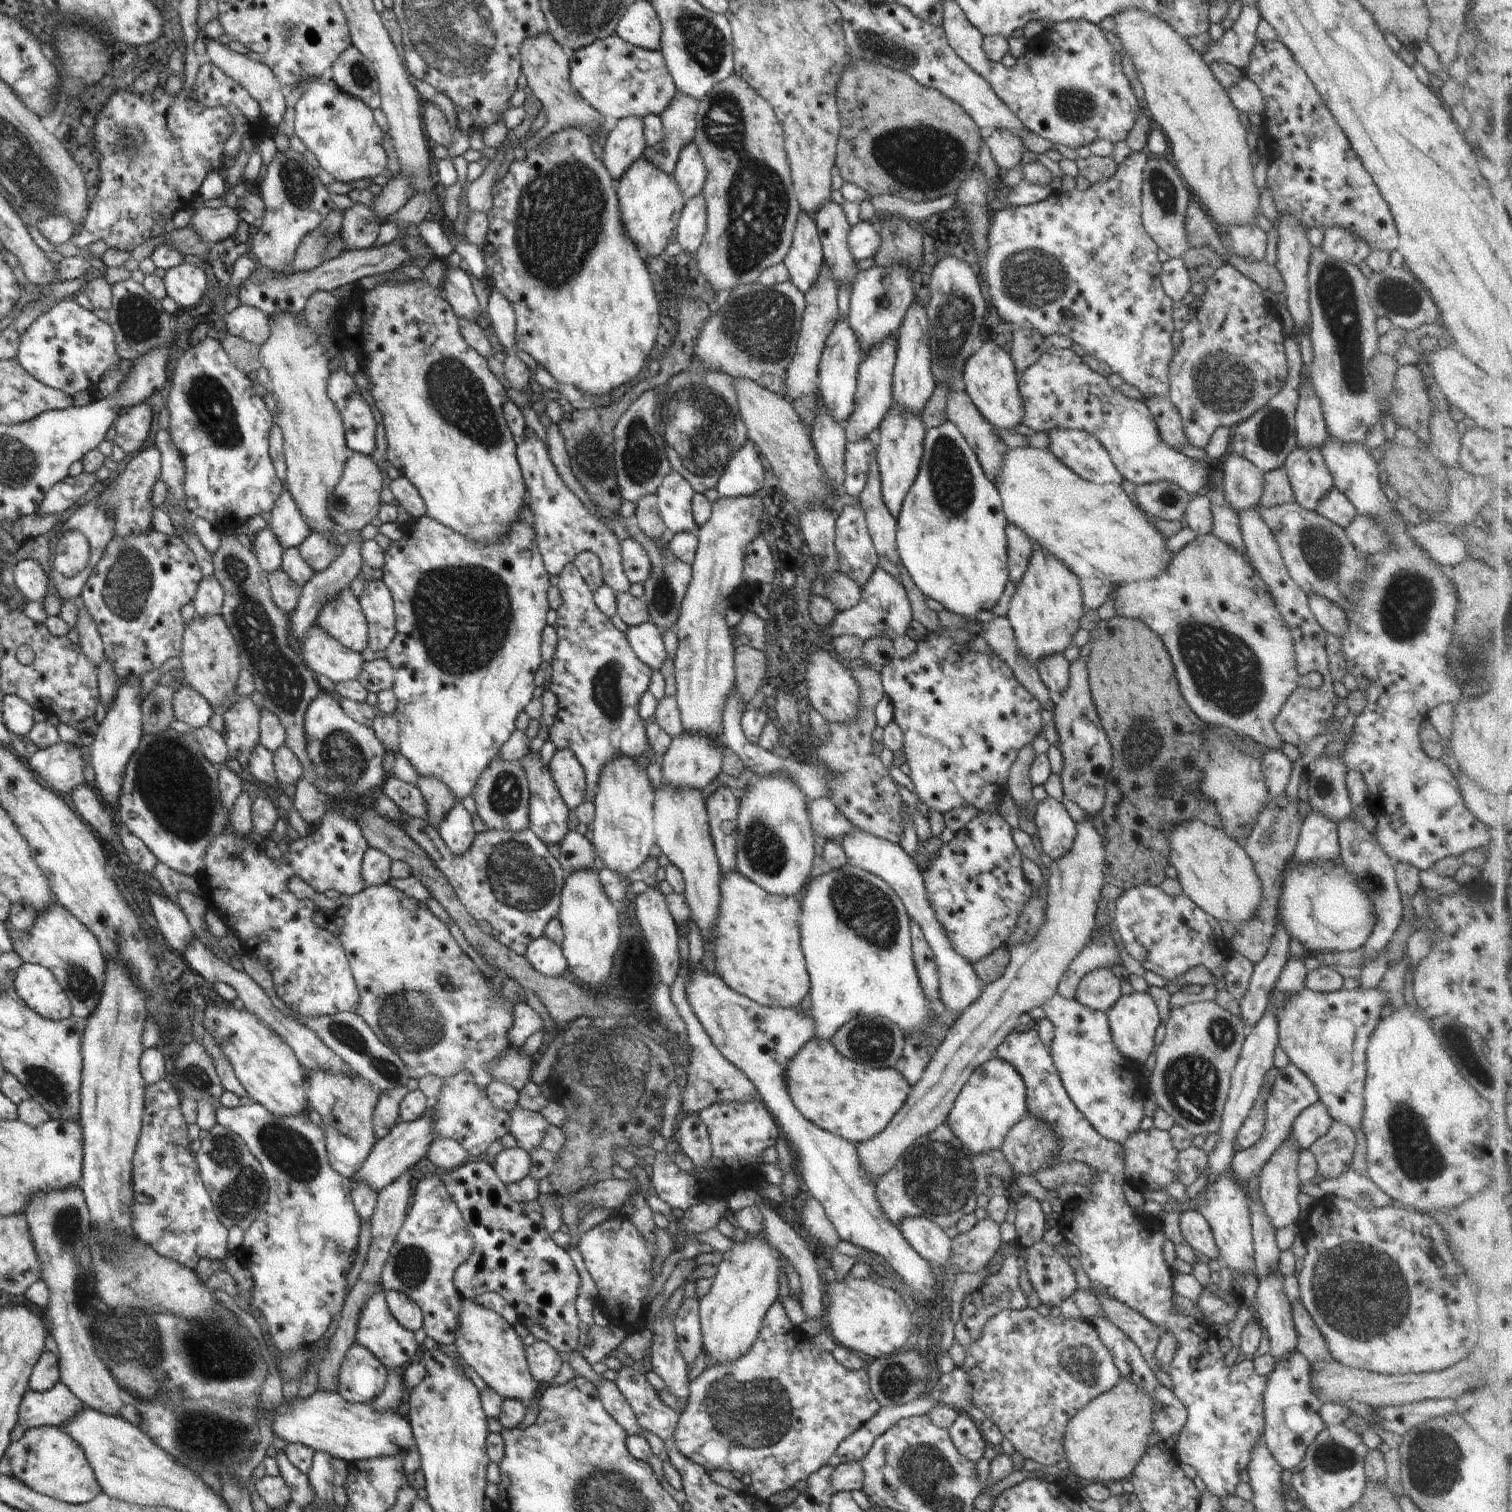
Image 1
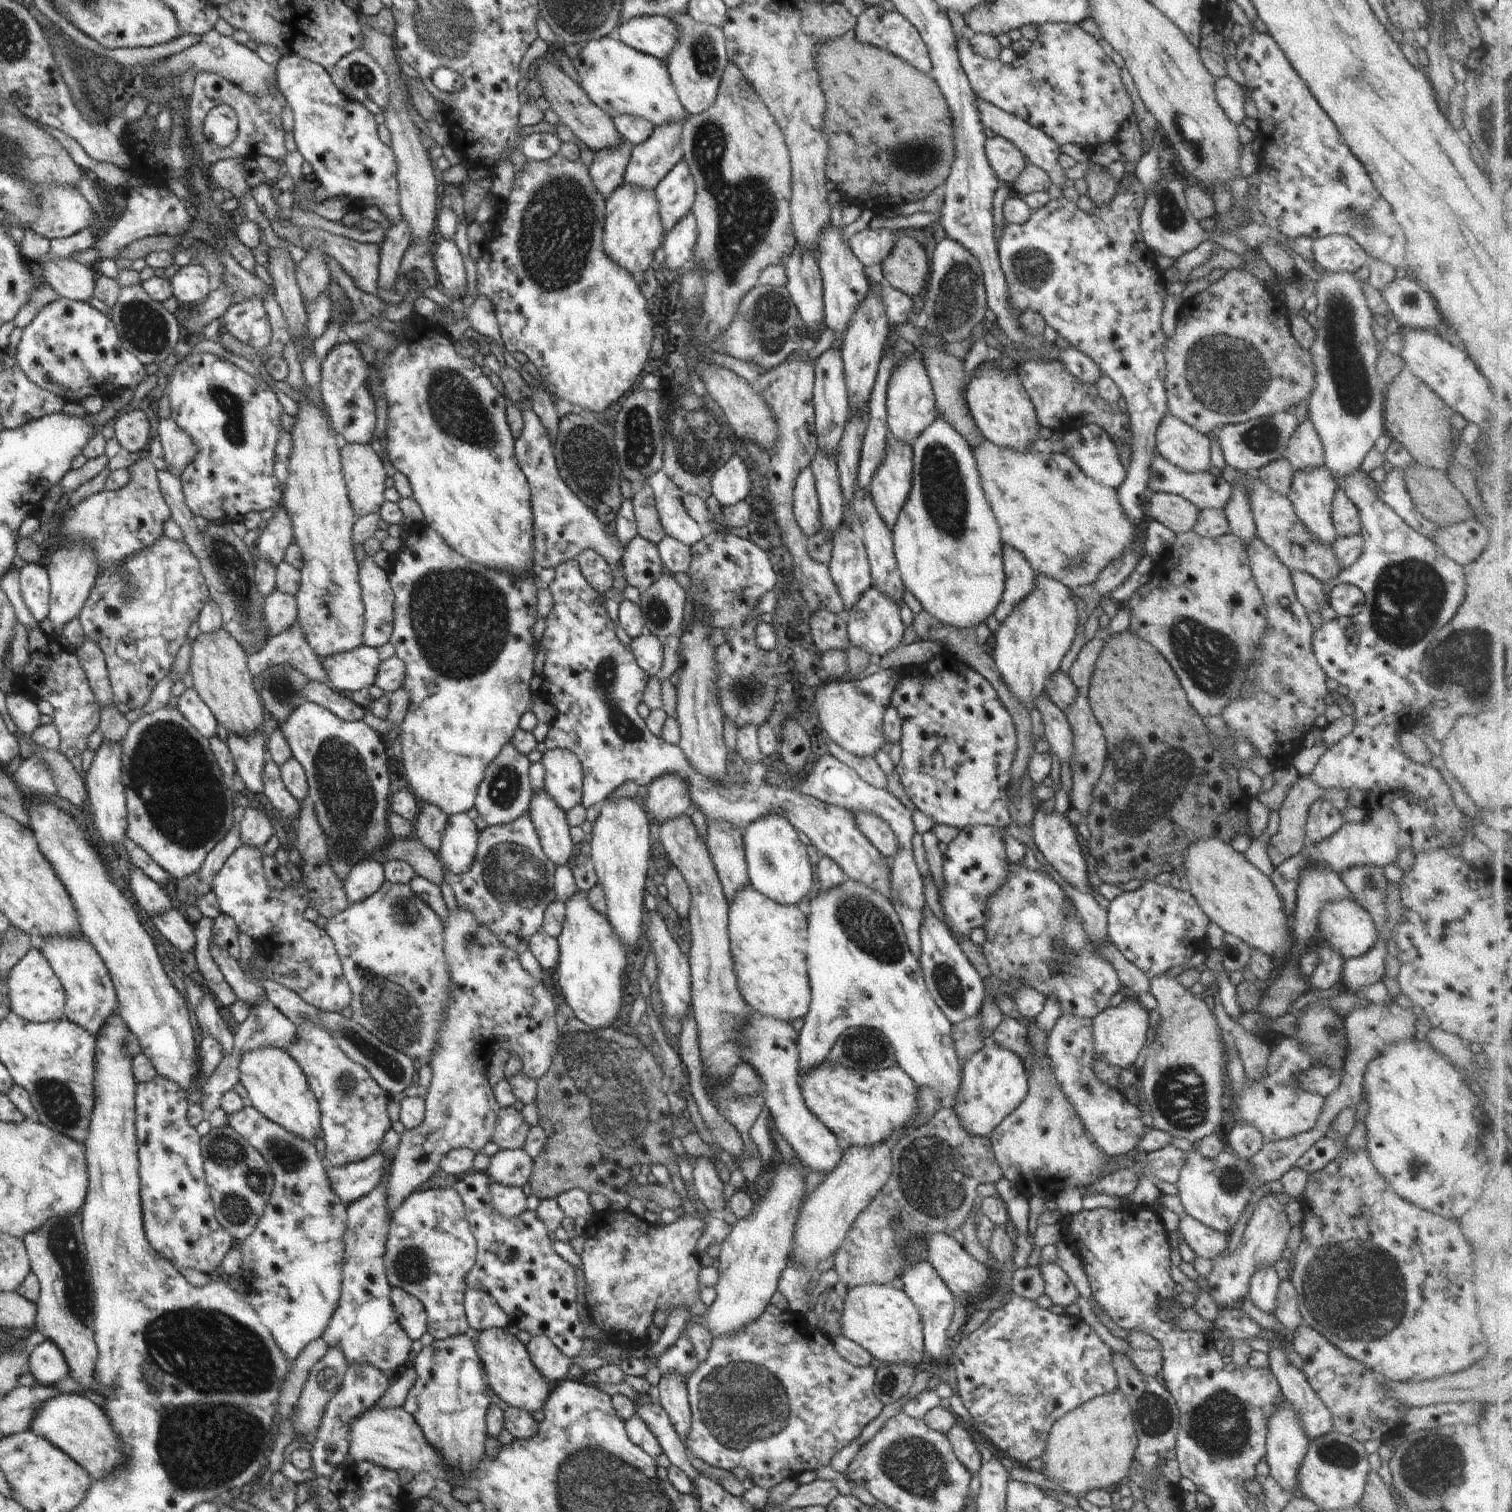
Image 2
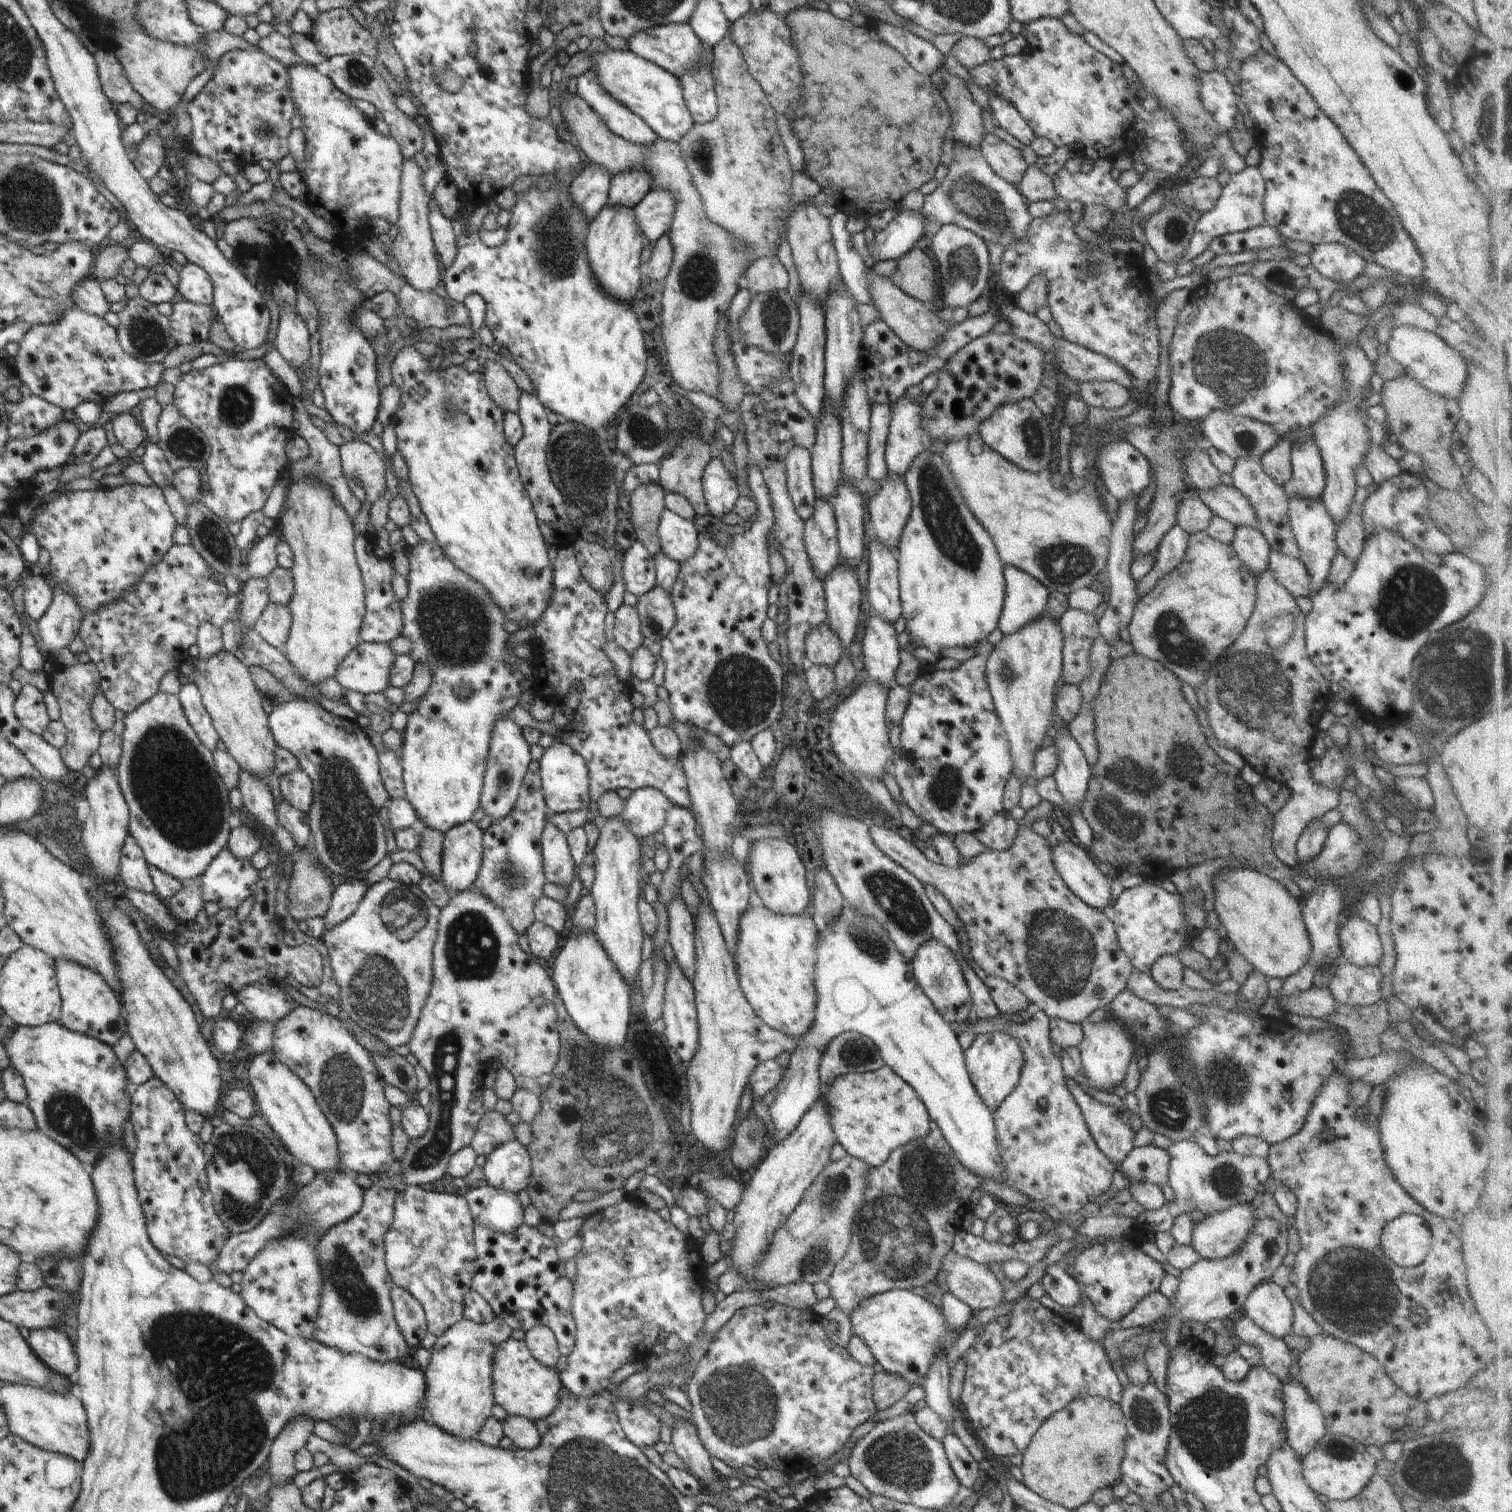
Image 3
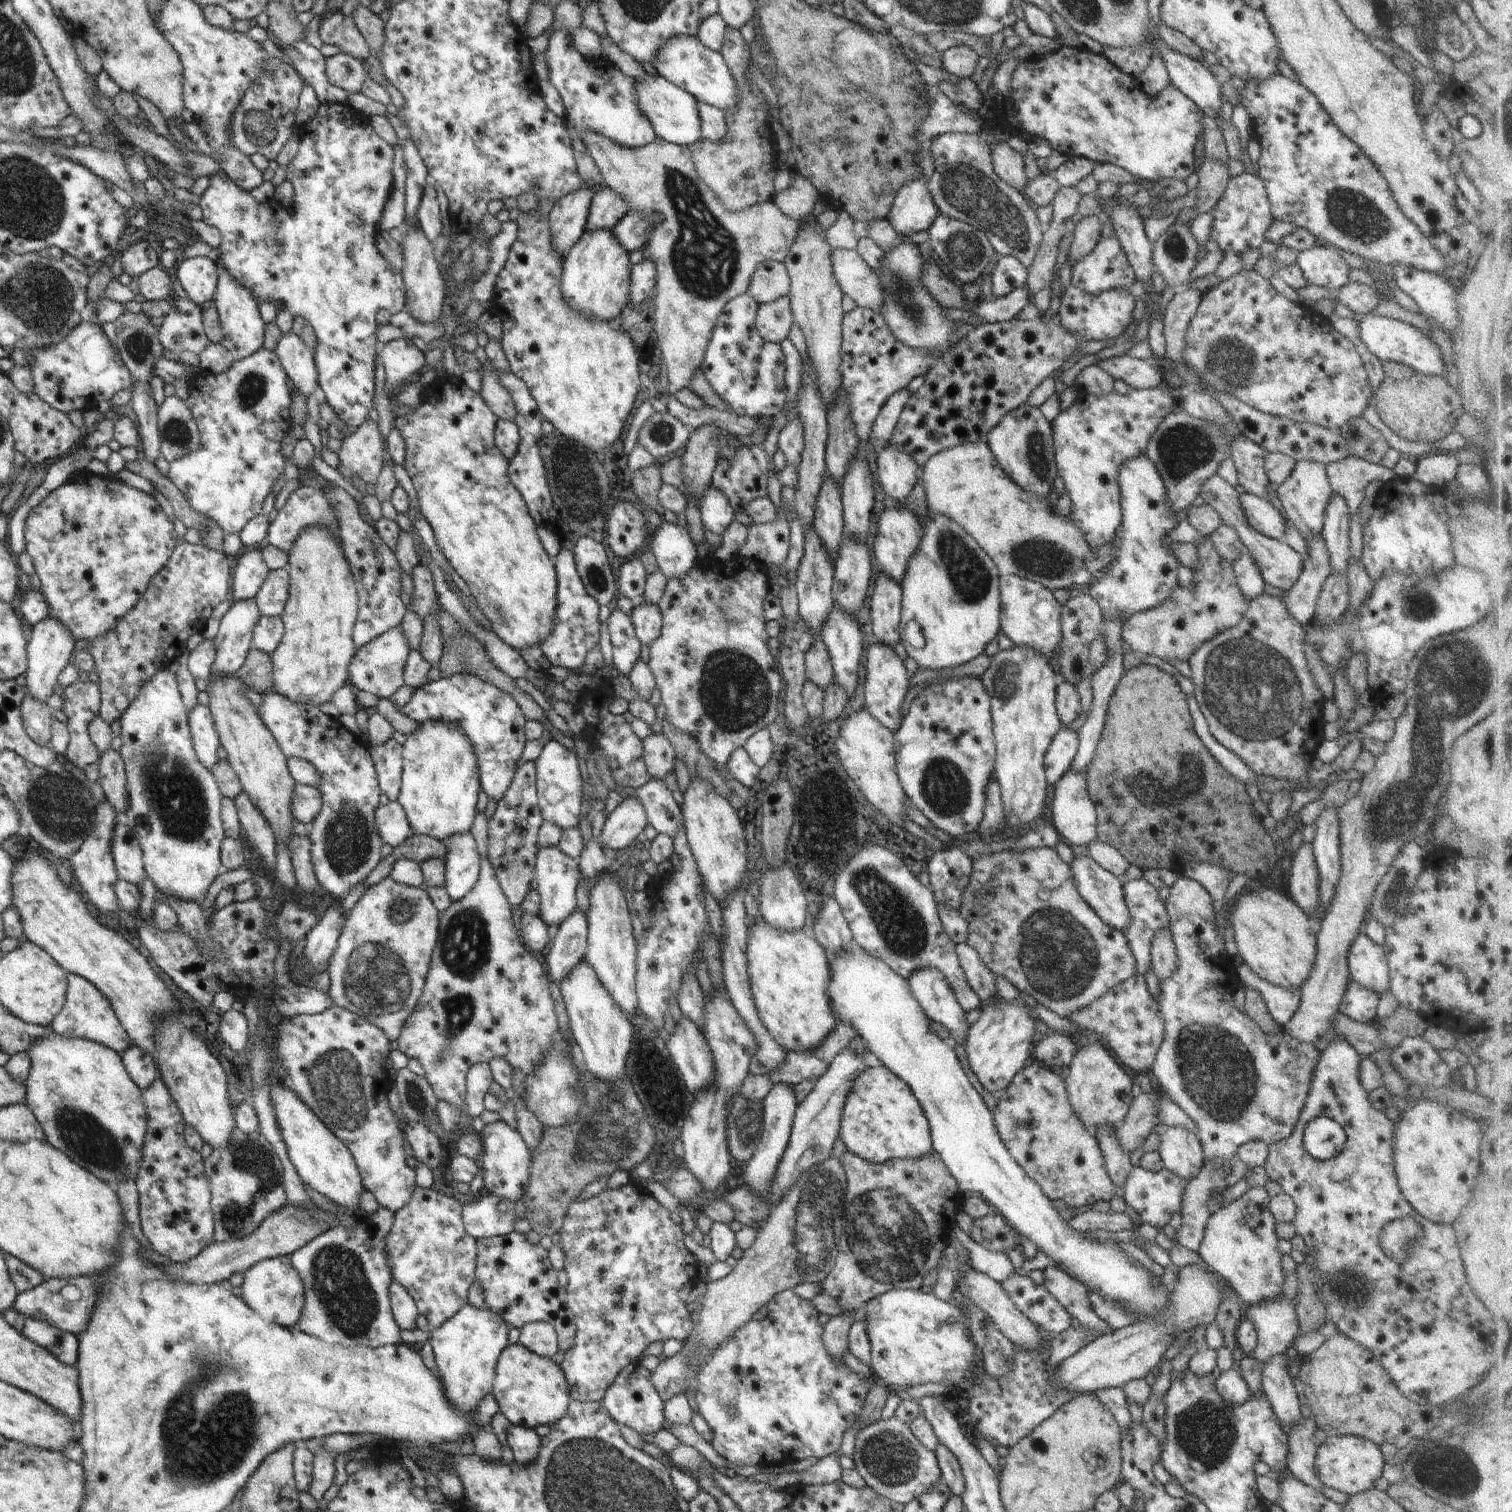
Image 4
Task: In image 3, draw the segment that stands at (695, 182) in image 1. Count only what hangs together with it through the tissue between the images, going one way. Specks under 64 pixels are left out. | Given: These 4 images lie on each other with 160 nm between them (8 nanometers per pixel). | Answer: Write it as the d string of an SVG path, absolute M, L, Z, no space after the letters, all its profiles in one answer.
M652 189L634 207L636 220L648 245L668 234L676 212L677 196L668 189Z

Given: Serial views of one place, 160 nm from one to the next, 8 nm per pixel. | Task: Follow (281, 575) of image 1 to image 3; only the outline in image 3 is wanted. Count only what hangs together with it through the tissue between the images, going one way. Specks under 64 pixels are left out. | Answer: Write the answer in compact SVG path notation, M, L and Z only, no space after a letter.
M271 600L253 628L271 647L278 648L288 640L292 623L293 616L287 605L279 605Z

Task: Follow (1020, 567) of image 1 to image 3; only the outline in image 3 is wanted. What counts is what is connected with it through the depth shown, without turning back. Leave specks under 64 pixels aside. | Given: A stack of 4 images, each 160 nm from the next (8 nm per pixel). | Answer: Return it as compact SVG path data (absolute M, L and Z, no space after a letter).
M1003 565L1003 575L1006 596L998 628L1008 635L1046 613L1050 590L1027 572L1012 565Z

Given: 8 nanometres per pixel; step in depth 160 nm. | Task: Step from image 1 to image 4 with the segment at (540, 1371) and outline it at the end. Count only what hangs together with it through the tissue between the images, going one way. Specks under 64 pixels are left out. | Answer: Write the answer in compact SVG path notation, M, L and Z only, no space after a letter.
M544 1321L526 1323L519 1331L519 1343L538 1356L551 1359L558 1352L557 1334L550 1323Z

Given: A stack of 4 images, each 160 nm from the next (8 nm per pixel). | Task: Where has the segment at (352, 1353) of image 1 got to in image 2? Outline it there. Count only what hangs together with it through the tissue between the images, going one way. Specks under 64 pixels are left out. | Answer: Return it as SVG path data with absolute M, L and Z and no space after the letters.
M353 1362L347 1368L341 1389L326 1405L321 1423L317 1428L316 1440L309 1446L313 1464L311 1469L315 1479L321 1482L329 1480L337 1466L344 1462L346 1456L349 1456L348 1423L360 1413L376 1405L389 1385L389 1374L371 1364Z

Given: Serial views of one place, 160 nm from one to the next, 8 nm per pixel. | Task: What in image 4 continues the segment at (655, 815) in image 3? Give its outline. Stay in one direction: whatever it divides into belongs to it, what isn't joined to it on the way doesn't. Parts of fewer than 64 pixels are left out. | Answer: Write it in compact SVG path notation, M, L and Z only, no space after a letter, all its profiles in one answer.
M631 792L629 797L606 818L602 835L597 840L598 842L602 840L612 850L623 850L638 844L648 824L644 805L634 796L634 792Z

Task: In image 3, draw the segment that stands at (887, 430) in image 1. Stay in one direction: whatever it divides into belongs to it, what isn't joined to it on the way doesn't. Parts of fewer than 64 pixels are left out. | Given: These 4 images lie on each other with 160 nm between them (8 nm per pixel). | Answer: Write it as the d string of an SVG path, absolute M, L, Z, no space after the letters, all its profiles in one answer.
M889 474L879 484L880 488L867 504L872 529L877 539L896 556L902 529L913 507L912 501L904 477Z

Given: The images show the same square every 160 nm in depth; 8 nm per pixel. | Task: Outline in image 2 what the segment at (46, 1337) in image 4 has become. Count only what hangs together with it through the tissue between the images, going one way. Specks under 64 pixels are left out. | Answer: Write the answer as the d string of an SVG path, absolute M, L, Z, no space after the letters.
M50 1339L39 1345L26 1342L25 1347L29 1354L27 1370L37 1380L38 1385L54 1387L69 1376L65 1356L61 1355Z

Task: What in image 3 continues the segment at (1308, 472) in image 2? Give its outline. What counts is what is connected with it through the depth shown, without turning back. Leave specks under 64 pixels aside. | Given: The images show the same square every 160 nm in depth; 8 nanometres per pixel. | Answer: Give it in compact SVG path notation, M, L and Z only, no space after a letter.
M1291 496L1289 498L1289 519L1300 549L1299 559L1307 568L1311 578L1311 594L1308 597L1312 598L1322 583L1329 578L1331 562L1338 551L1335 541L1337 524L1329 516L1323 500L1312 497Z

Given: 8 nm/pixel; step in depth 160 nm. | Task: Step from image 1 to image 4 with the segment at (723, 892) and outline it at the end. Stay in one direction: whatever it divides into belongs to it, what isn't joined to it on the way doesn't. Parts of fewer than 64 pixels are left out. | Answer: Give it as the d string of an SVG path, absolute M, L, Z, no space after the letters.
M765 921L749 925L747 932L747 971L751 993L760 1020L772 1038L788 1052L804 1053L819 1047L828 1033L836 1026L827 995L830 967L825 948L808 932L807 928L783 931Z

